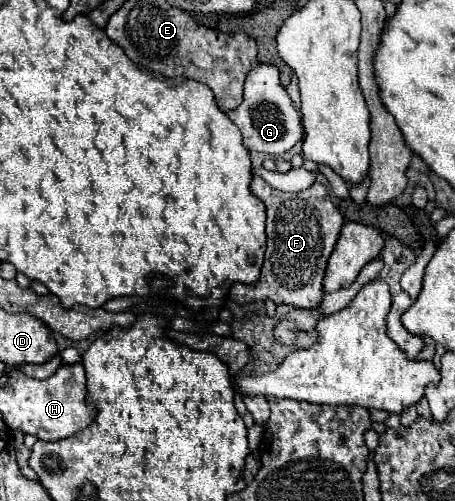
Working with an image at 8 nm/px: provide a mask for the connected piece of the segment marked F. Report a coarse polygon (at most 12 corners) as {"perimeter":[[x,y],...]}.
{"perimeter":[[254,177],[266,205],[262,275],[236,303],[318,307],[344,225],[326,187],[284,193]]}

